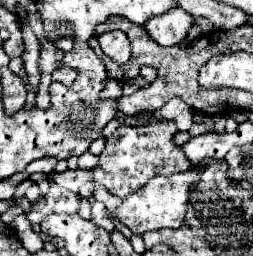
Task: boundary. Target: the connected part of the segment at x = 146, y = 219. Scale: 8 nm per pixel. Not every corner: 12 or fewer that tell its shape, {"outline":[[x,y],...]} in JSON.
{"outline":[[155,177],[117,217],[133,233],[179,229],[191,179]]}

